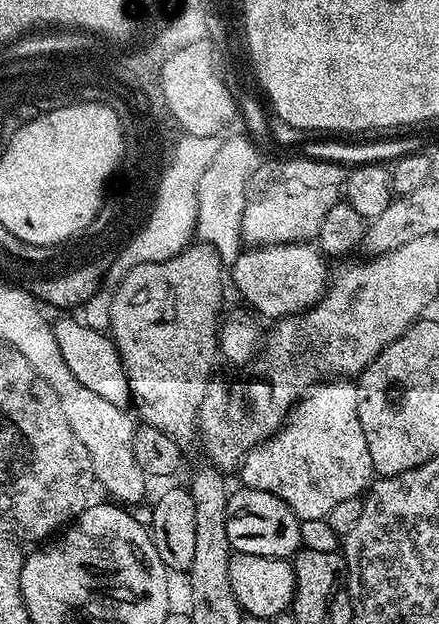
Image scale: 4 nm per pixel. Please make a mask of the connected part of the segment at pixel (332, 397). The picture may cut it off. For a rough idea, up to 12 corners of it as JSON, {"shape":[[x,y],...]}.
{"shape":[[325,380],[238,467],[301,522],[374,478],[358,396]]}

